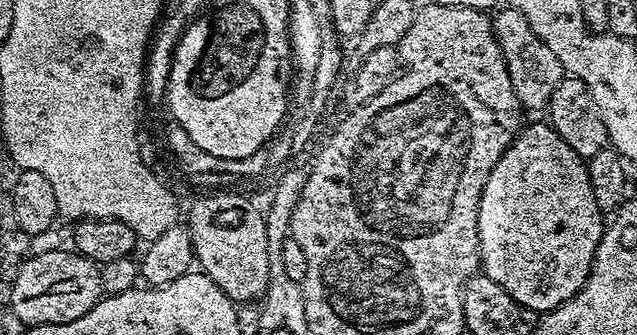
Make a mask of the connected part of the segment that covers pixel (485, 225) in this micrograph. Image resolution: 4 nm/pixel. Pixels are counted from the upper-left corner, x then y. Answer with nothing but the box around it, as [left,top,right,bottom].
[478,123,604,314]

